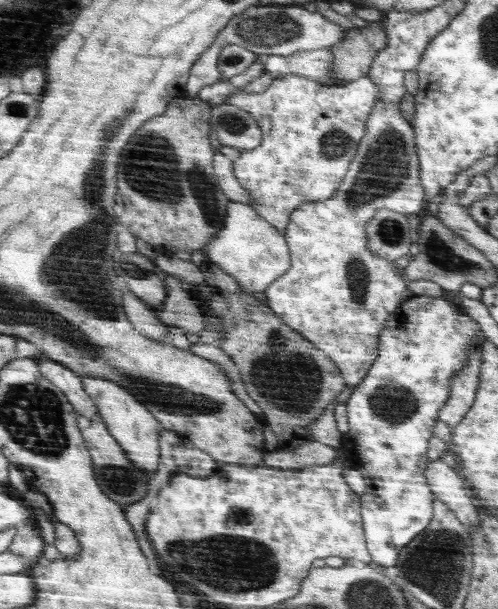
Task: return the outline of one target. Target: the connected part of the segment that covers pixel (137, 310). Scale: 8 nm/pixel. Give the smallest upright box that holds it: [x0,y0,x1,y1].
[122,288,168,341]

